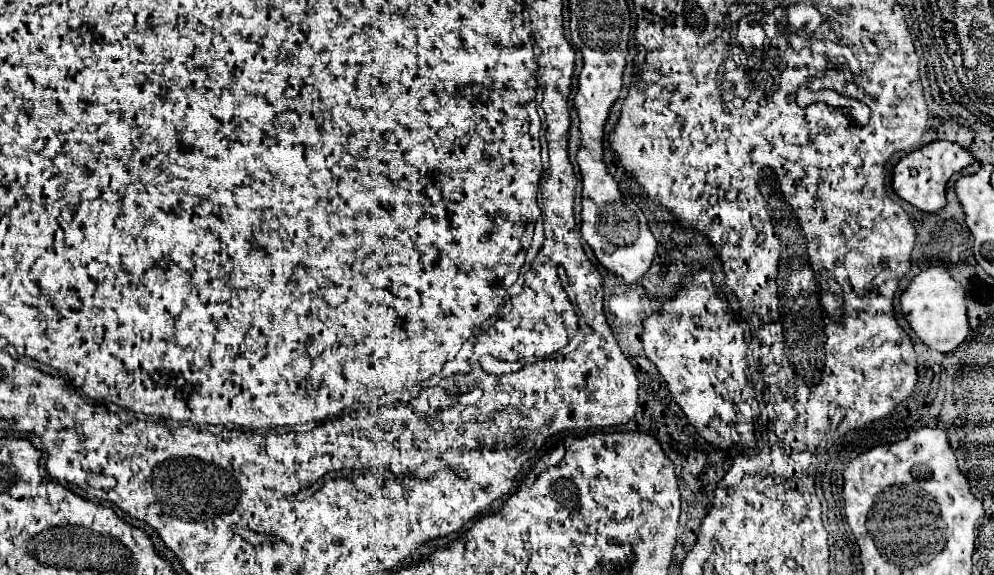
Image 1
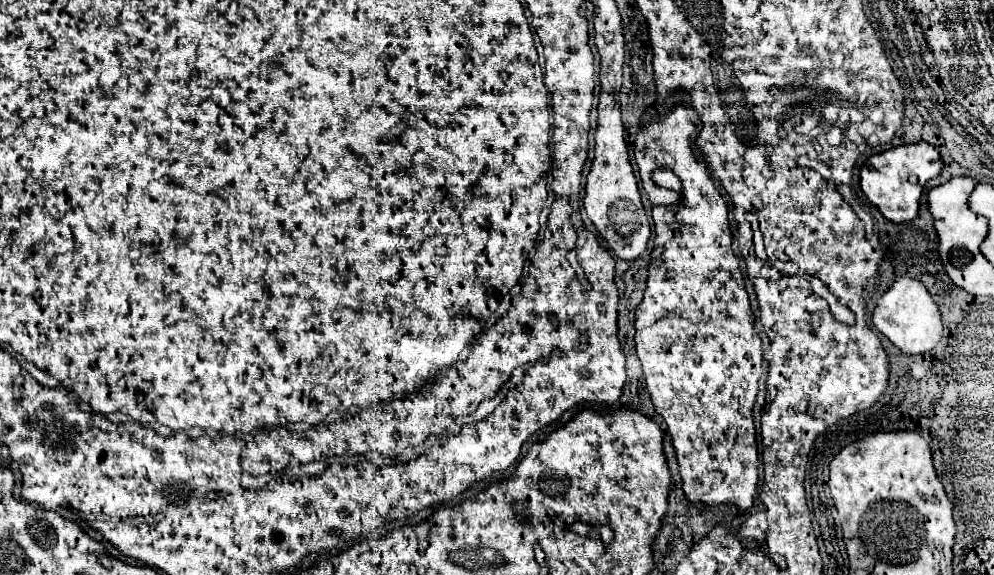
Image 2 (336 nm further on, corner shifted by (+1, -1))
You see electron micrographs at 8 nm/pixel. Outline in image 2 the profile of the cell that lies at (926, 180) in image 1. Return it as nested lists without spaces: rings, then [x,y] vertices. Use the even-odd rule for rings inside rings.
[[[926,141],[914,143],[914,145],[900,145],[892,147],[884,153],[872,155],[860,169],[860,185],[866,197],[880,209],[880,213],[892,221],[892,223],[902,223],[902,221],[912,221],[918,217],[918,207],[920,207],[920,195],[924,187],[916,187],[910,183],[910,175],[916,175],[920,185],[928,183],[930,179],[938,177],[942,173],[944,161],[938,153],[936,147],[932,147]]]

